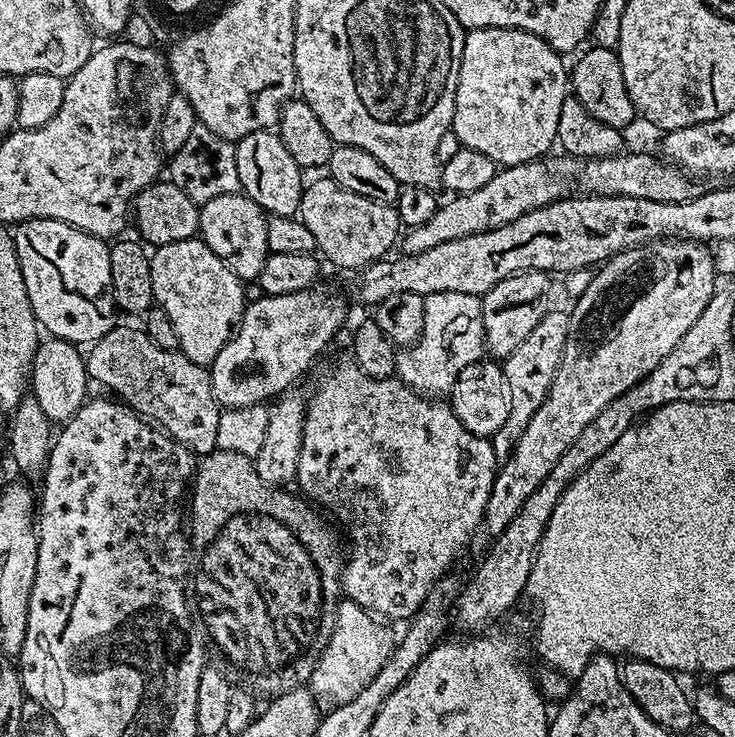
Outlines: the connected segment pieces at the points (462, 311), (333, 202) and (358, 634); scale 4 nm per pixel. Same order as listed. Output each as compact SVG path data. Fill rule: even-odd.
M435 292L424 297L426 318L420 339L396 354L396 376L403 384L421 394L448 394L459 372L485 355L480 301L479 296L457 292Z
M331 178L323 179L316 180L313 184L311 181L305 187L298 213L306 230L314 234L319 255L325 261L328 259L340 268L352 268L351 270L367 268L375 260L385 259L402 232L400 215L395 207L362 198L362 194L354 194L354 190L338 186L338 182Z
M347 598L340 600L336 619L332 624L333 636L310 673L310 691L328 710L346 702L354 702L354 698L358 698L358 694L362 694L362 690L366 690L366 686L374 682L374 674L378 674L378 670L382 670L382 666L390 658L394 643L394 635L392 636L391 630L387 628L389 625L383 619Z

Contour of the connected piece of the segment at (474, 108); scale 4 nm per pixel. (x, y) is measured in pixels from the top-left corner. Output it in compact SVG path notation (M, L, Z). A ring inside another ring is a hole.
M473 28L464 37L462 46L462 62L458 70L458 90L456 91L456 101L454 102L454 118L452 119L451 132L456 135L458 142L465 148L478 150L480 154L486 154L497 166L507 166L509 164L525 164L531 160L541 159L549 151L551 144L557 143L556 131L558 130L558 114L562 114L562 102L570 92L570 72L564 68L565 57L556 52L542 38L530 34L526 30L517 28Z

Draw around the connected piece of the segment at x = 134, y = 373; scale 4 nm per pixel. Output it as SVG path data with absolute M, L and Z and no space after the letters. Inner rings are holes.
M111 328L86 352L88 375L105 384L133 412L155 422L169 436L182 442L197 457L216 450L221 406L214 398L212 373L203 364L190 362L180 351L162 350L150 342L148 333L136 328Z

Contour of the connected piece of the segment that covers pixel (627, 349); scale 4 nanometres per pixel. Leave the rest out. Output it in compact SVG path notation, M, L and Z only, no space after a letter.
M685 238L652 240L649 244L640 244L636 248L627 248L625 252L619 252L617 256L610 257L609 260L604 261L603 264L595 269L590 286L586 286L586 290L581 296L575 297L573 304L576 305L570 308L570 330L566 337L565 352L562 354L561 364L557 368L557 373L554 374L553 382L549 392L546 394L545 401L535 411L529 425L526 426L526 430L518 438L513 452L496 469L494 486L490 490L490 498L486 502L486 510L484 511L483 535L488 535L488 538L500 536L502 530L506 530L506 526L510 526L510 522L514 522L514 514L518 514L518 510L522 510L522 505L525 504L526 498L530 498L530 494L534 494L534 490L538 490L538 486L542 486L546 474L550 474L550 470L554 470L554 462L558 462L558 458L562 458L562 454L569 448L570 442L574 442L574 438L578 438L578 434L582 434L582 429L605 406L610 406L610 402L614 402L614 398L626 394L626 390L630 390L635 384L645 380L656 369L658 362L662 362L662 358L666 358L666 354L670 354L670 350L674 350L674 346L678 346L678 342L682 342L686 330L690 330L690 326L694 326L694 322L698 322L698 318L702 318L702 310L706 310L706 306L712 301L713 296L716 295L718 291L716 280L718 280L718 273L709 245L699 240Z

